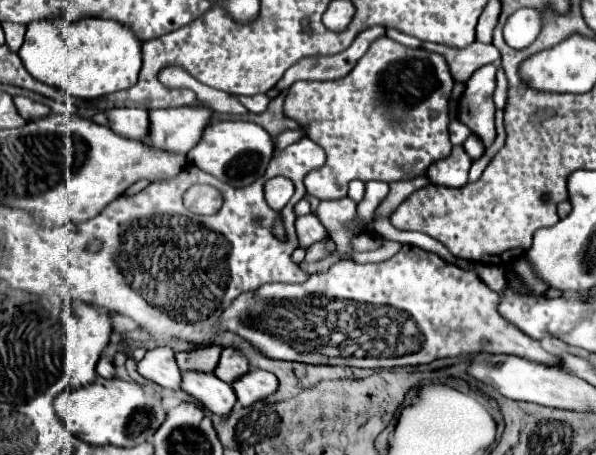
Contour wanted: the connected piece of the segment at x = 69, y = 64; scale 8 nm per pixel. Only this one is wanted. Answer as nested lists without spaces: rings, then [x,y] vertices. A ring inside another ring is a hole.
[[[64,17],[54,19],[38,19],[28,25],[26,39],[18,49],[22,63],[26,63],[30,75],[38,81],[64,89],[68,95],[78,99],[98,99],[106,93],[114,93],[120,89],[128,89],[136,83],[140,63],[142,63],[142,49],[138,37],[120,21],[114,19],[100,19],[100,17],[82,17],[76,23],[68,23]]]

